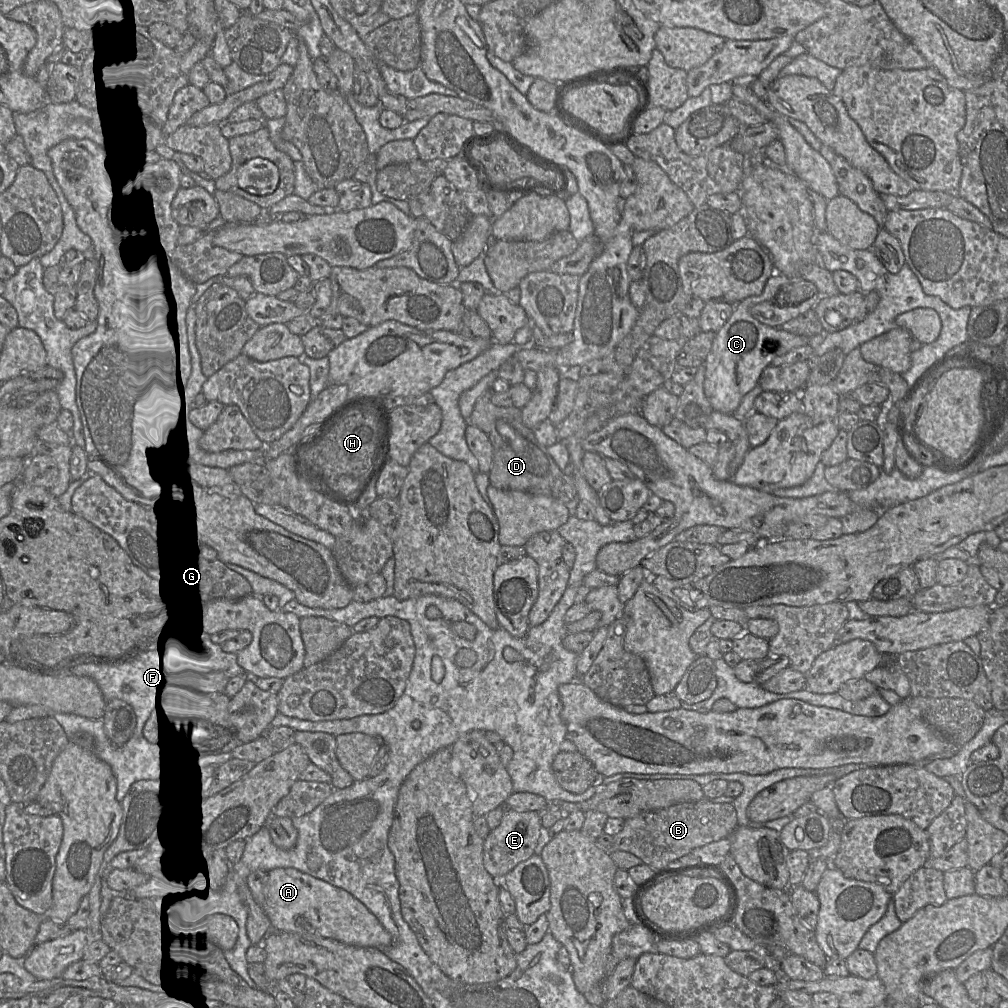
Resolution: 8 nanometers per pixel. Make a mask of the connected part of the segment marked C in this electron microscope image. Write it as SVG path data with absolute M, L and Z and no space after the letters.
M775 272L767 280L763 292L737 303L731 317L715 333L711 350L704 364L704 392L714 411L734 414L742 398L758 385L761 373L774 358L808 344L808 337L767 326L756 320L750 313L753 305L764 301L773 301L776 294L783 290L790 281L792 280L784 274Z

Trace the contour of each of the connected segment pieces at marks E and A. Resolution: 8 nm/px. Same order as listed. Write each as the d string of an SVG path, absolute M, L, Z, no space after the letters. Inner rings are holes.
M504 808L500 824L489 832L483 843L483 865L493 878L503 878L520 862L534 855L541 834L541 813L538 811L517 812Z
M275 868L267 872L266 895L261 905L273 930L312 934L330 938L356 947L371 947L383 950L390 946L392 937L367 907L349 892L295 868Z

